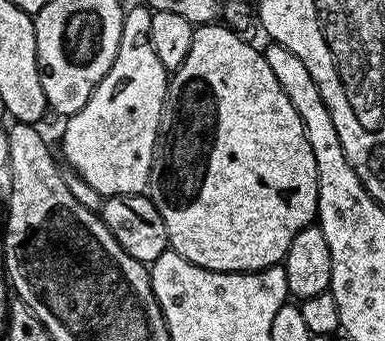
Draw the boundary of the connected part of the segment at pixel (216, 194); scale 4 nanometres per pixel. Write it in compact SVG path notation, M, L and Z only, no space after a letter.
M208 23L198 26L193 35L193 47L189 47L189 55L185 55L185 63L181 63L181 67L170 74L146 192L153 207L157 207L161 219L165 219L170 252L189 259L189 263L197 263L197 267L212 269L215 273L255 273L259 269L280 264L287 256L293 239L297 239L297 231L309 227L316 220L319 211L317 159L313 159L313 147L309 147L301 115L297 115L293 103L289 103L289 95L285 95L281 83L277 83L277 75L269 71L269 63L263 58L262 52L258 48L255 50L247 39L226 24Z

